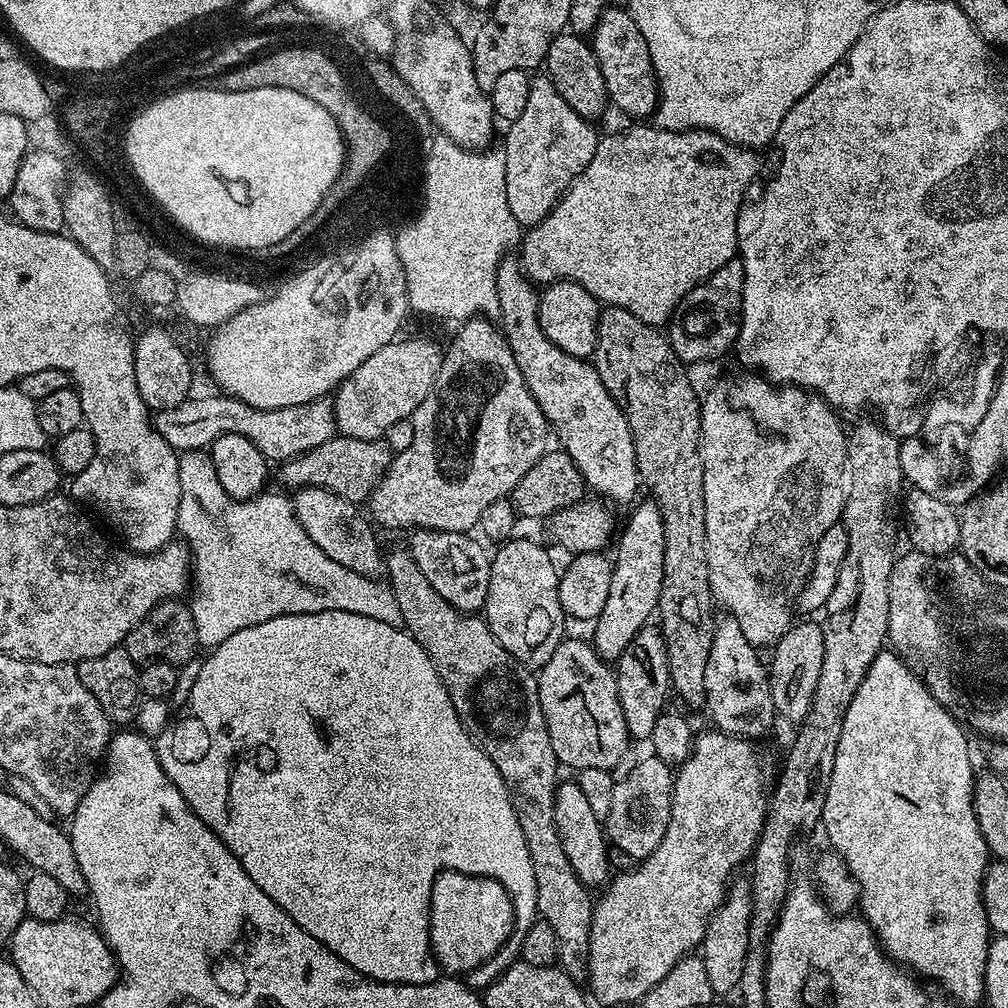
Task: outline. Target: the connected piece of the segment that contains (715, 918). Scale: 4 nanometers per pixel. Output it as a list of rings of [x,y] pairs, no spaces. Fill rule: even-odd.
[[[733,879],[727,885],[724,900],[716,907],[716,912],[710,918],[702,945],[702,959],[706,966],[706,978],[710,978],[710,986],[717,997],[724,996],[727,992],[735,993],[739,989],[742,966],[746,962],[746,954],[748,953],[750,914],[752,913],[752,885],[747,879],[740,879]]]

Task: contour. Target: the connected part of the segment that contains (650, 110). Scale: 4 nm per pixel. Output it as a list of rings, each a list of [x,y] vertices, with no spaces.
[[[605,7],[596,23],[596,31],[591,33],[590,43],[600,63],[609,101],[628,116],[651,117],[660,103],[662,89],[656,79],[656,66],[650,58],[646,38],[642,38],[642,30],[638,30],[631,11]]]

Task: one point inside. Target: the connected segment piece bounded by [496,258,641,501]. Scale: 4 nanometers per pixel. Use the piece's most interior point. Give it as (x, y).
(581, 413)

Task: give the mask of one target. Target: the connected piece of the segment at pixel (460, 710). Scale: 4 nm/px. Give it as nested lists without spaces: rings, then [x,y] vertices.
[[[409,551],[387,553],[386,580],[398,602],[398,610],[402,610],[403,627],[426,650],[434,670],[438,670],[438,678],[442,678],[450,694],[450,702],[454,702],[454,710],[468,735],[488,755],[490,762],[494,762],[498,774],[502,774],[504,784],[508,788],[508,797],[512,799],[514,814],[518,818],[518,826],[522,826],[522,834],[526,838],[526,850],[530,850],[539,919],[550,922],[554,935],[558,938],[559,967],[563,968],[570,979],[583,981],[588,970],[590,922],[594,900],[593,897],[588,897],[591,896],[589,889],[585,888],[578,874],[574,874],[574,866],[570,866],[570,858],[566,858],[566,850],[562,850],[558,826],[554,826],[558,761],[554,754],[554,746],[550,746],[550,734],[546,730],[546,718],[542,714],[540,695],[536,689],[537,681],[529,669],[518,663],[498,643],[488,628],[487,619],[476,614],[460,612],[454,606],[450,606],[450,602],[446,602],[446,598],[442,598],[442,594],[438,594],[438,590],[434,590],[430,582],[426,582],[426,574],[418,570]]]

